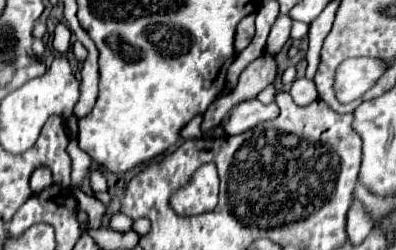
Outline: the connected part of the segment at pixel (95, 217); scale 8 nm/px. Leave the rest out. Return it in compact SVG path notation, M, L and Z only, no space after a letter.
M72 188L71 192L77 201L77 207L85 210L88 215L88 229L98 229L102 225L100 217L104 213L104 205L96 198L85 194L81 189Z

